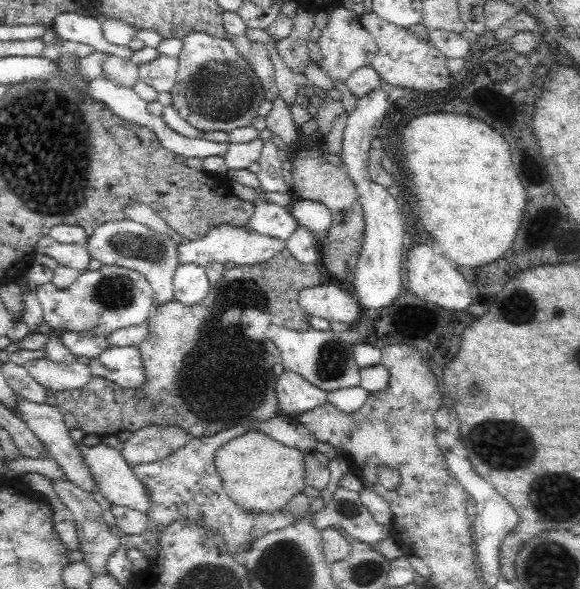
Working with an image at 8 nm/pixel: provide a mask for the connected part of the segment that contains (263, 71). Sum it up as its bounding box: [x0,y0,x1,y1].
[247,42,279,103]

